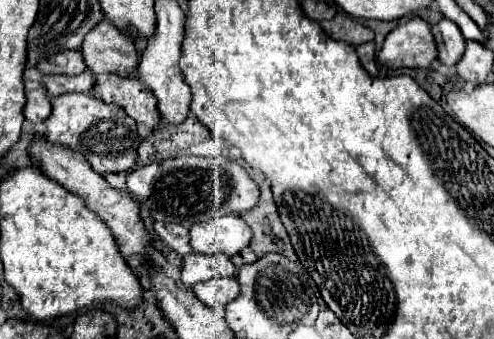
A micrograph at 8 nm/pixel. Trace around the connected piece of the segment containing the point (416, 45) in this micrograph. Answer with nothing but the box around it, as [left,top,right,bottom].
[377,17,437,69]

